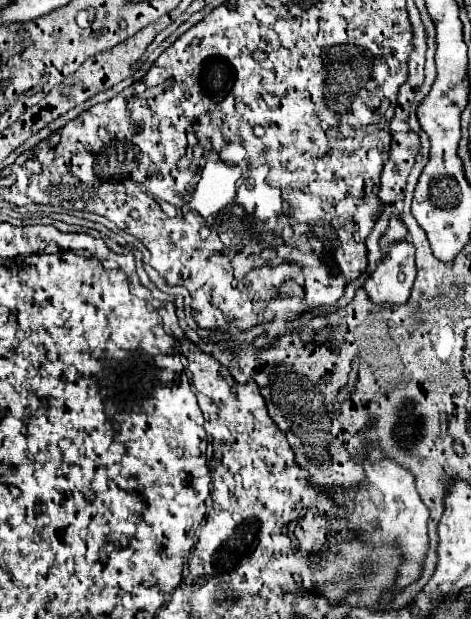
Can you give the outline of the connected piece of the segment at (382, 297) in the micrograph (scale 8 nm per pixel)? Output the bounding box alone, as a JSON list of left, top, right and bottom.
[364,242,416,308]

